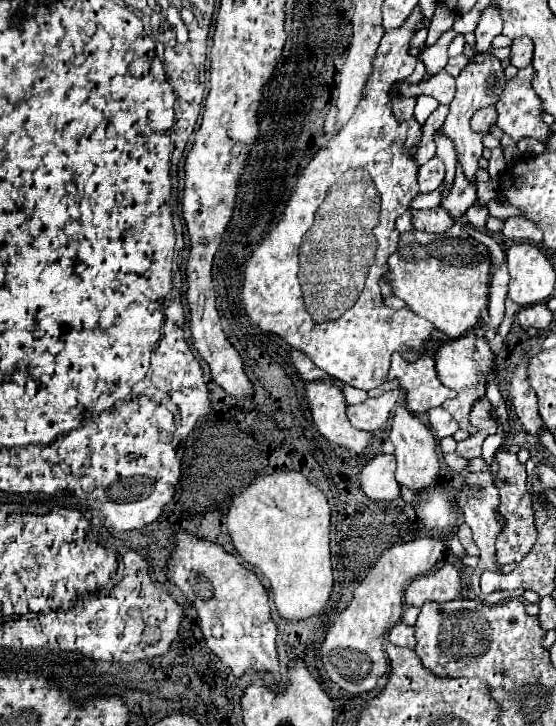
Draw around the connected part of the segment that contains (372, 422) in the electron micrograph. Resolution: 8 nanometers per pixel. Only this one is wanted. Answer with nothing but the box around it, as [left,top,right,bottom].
[347,389,399,431]

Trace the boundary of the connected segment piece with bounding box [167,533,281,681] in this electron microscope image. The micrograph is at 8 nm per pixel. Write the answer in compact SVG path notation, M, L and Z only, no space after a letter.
M179 533L175 551L169 561L169 579L183 591L183 595L197 607L199 627L207 647L231 667L235 677L247 671L265 671L275 681L281 679L277 657L277 627L269 615L267 589L255 573L245 569L223 547L189 533Z

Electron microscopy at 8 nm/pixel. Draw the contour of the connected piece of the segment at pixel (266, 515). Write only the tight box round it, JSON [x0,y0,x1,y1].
[227,471,331,619]

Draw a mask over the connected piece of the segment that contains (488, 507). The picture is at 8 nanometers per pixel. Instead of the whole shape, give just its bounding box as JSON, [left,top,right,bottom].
[463,473,523,605]

